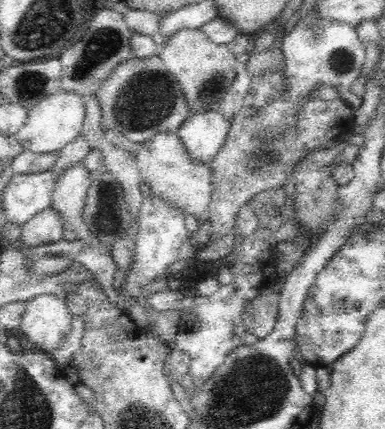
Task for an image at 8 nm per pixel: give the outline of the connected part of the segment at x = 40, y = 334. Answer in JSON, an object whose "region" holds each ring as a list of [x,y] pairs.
{"region":[[[40,294],[26,304],[20,330],[44,354],[56,352],[70,334],[74,314],[66,304],[66,296]]]}

